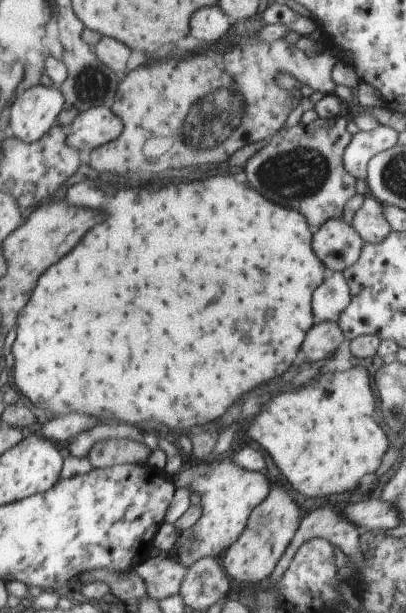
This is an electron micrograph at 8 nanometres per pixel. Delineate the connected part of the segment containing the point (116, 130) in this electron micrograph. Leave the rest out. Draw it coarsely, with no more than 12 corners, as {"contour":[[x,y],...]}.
{"contour":[[112,108],[80,113],[69,128],[71,147],[90,154],[126,130]]}

